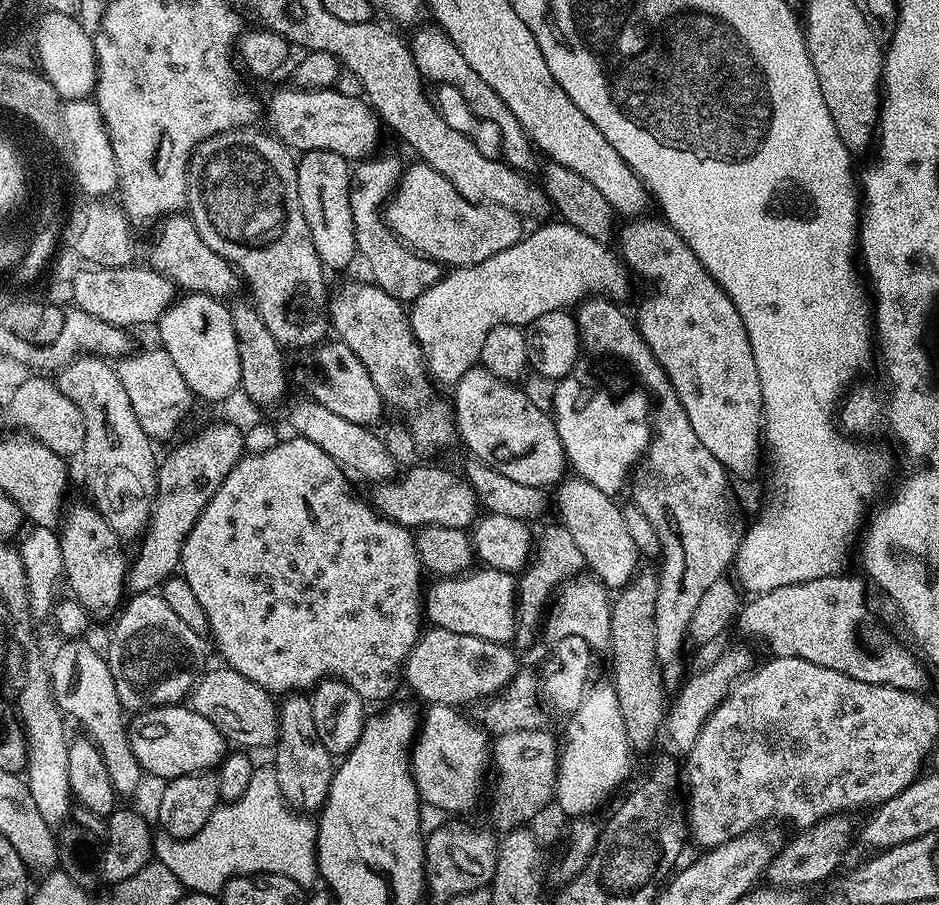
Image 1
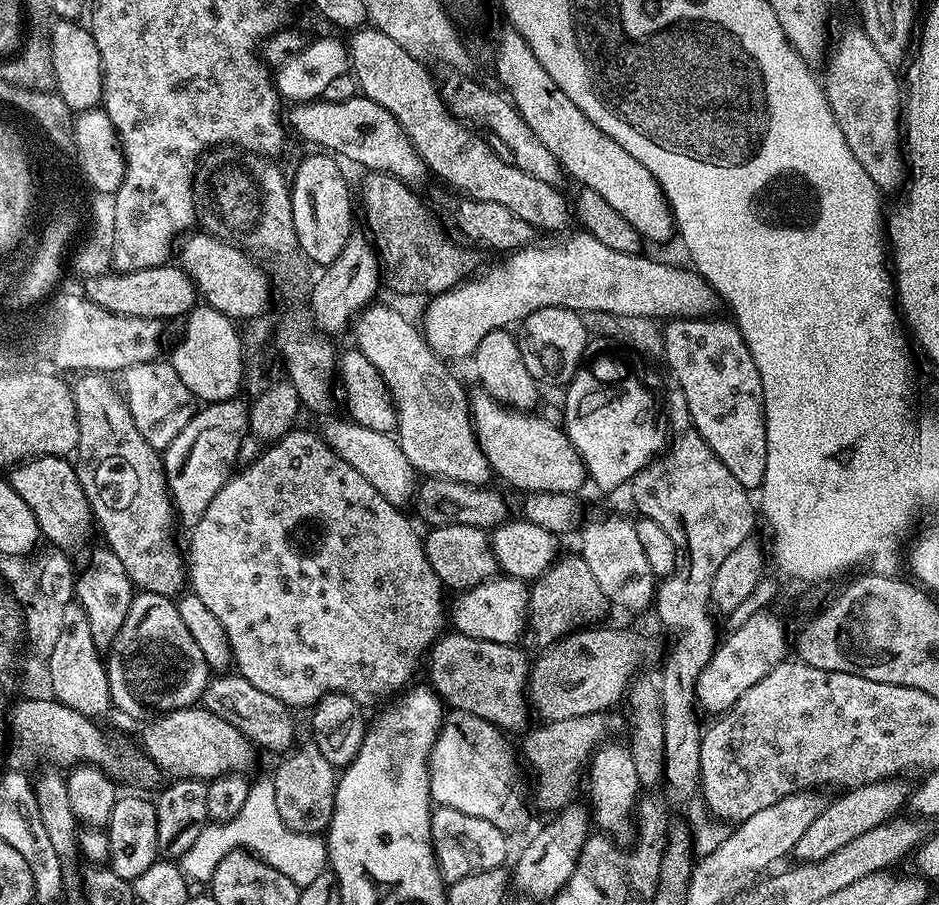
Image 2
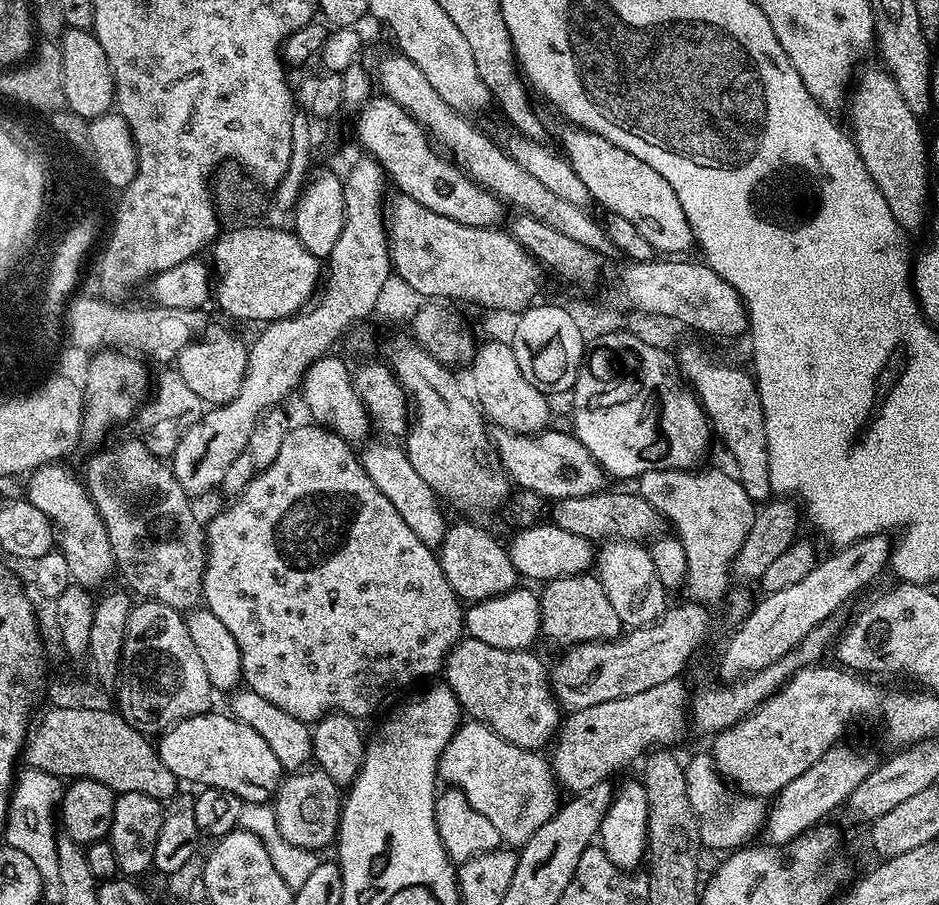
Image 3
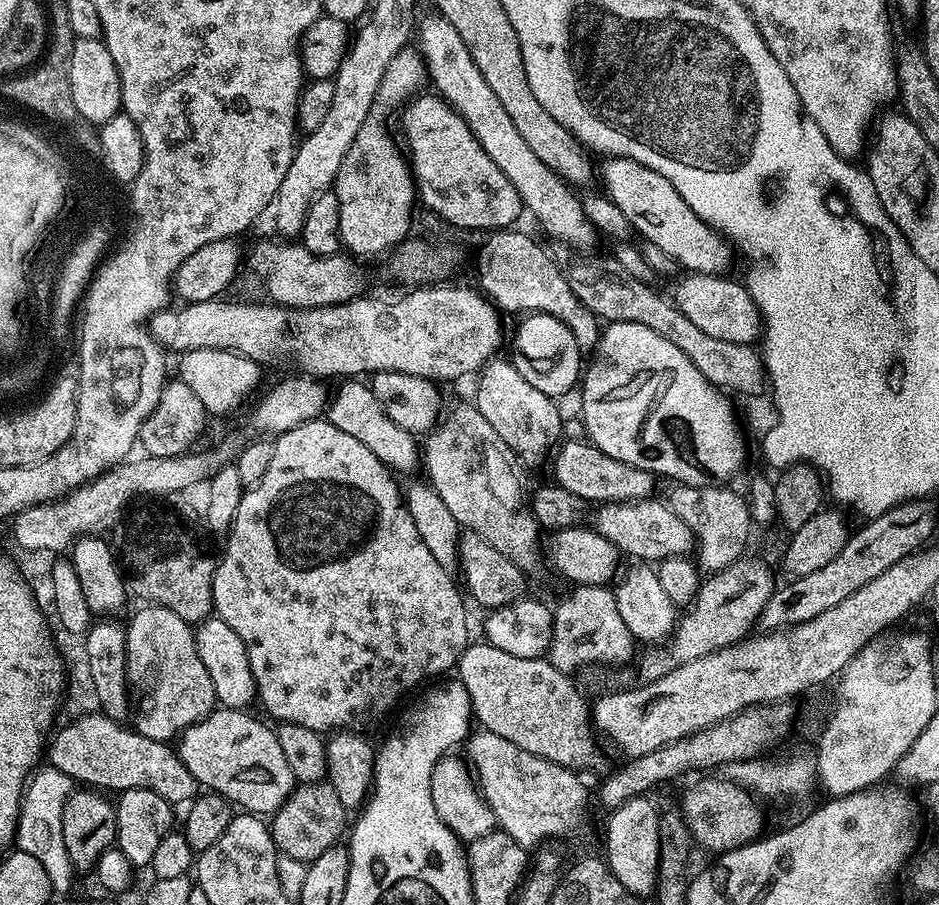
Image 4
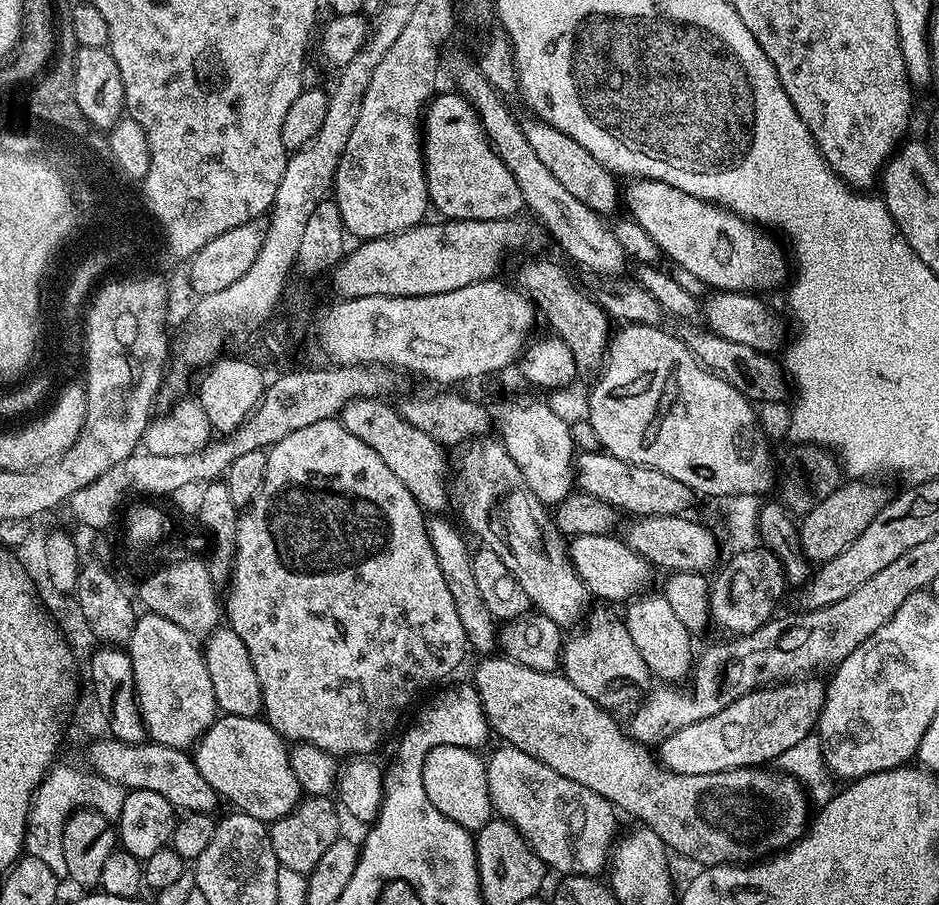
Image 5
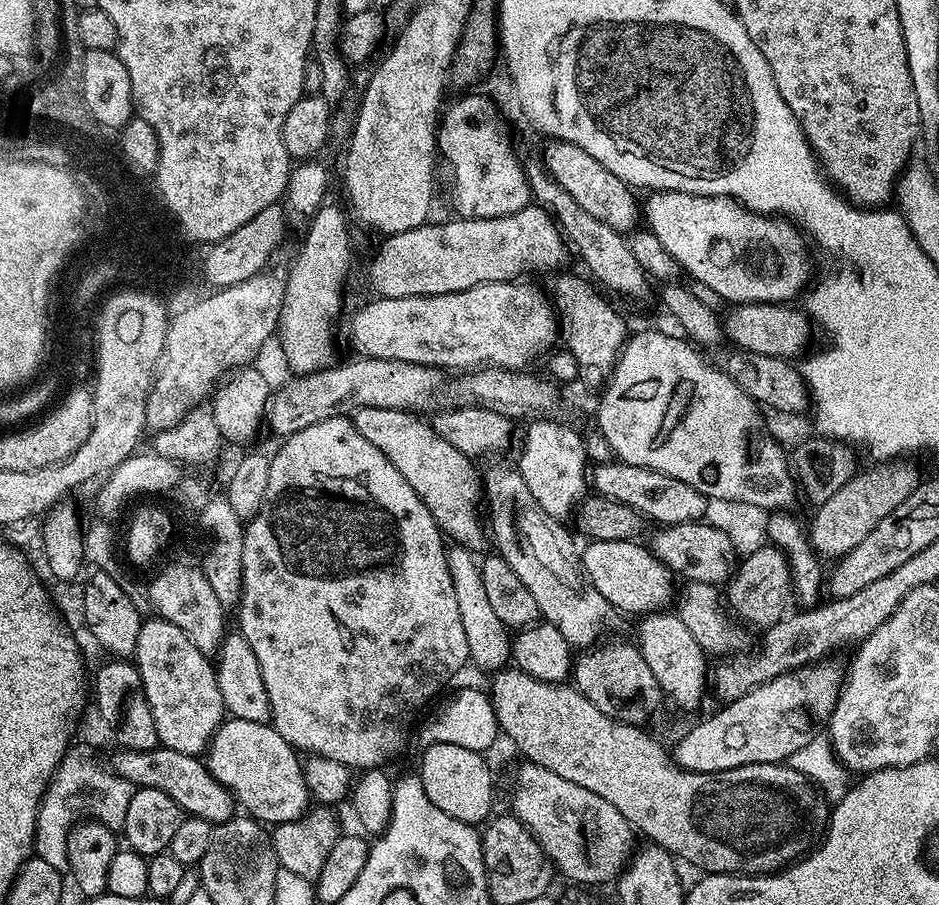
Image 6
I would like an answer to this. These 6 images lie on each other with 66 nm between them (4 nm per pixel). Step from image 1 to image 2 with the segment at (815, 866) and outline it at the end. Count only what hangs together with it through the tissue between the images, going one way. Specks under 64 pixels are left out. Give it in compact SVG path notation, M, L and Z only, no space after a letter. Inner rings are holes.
M900 778L891 780L879 780L873 784L864 784L858 788L849 788L841 791L837 800L829 799L824 805L822 814L810 822L806 834L798 838L794 853L797 861L814 864L834 854L834 850L842 850L846 842L858 838L858 834L866 834L866 830L874 830L874 826L884 824L893 819L900 807L907 805L910 800L910 788L904 785L905 781Z

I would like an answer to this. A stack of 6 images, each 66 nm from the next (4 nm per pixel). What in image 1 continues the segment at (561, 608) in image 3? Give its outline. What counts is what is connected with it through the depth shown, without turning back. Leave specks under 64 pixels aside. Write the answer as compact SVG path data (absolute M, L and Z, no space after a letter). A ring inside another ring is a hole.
M553 522L553 524L546 525L541 532L535 533L534 551L526 567L519 573L516 586L514 644L517 649L524 648L531 642L532 628L538 627L539 624L541 627L542 617L558 589L567 584L569 580L581 575L585 568L582 550L578 550L578 545L574 543L574 538L570 535L570 530L566 530L563 524Z

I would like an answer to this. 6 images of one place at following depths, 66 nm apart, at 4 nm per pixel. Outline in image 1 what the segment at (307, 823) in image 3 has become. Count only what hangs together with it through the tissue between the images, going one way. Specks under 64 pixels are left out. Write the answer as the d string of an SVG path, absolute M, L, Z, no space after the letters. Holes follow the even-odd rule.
M288 694L279 701L280 734L274 745L278 788L282 790L282 798L301 814L316 814L324 807L334 771L334 758L322 746L322 738L318 738L311 705L311 699L304 694Z

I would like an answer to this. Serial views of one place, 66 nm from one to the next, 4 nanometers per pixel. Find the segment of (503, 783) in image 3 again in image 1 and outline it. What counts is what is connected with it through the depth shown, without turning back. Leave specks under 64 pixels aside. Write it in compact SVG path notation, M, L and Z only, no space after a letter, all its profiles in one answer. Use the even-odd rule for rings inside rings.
M430 704L423 709L418 724L416 739L410 749L410 767L412 781L416 783L416 793L421 801L432 808L441 808L444 812L468 812L480 800L480 791L484 788L484 775L490 772L490 736L479 724L464 716L450 704Z

